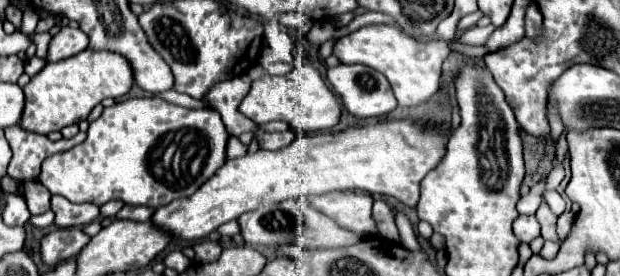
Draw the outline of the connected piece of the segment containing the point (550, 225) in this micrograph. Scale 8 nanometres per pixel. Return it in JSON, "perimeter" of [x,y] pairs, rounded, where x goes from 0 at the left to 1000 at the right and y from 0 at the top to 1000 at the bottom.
{"perimeter":[[[879,728],[873,736],[873,750],[869,750],[869,764],[863,772],[863,786],[866,786],[869,815],[873,815],[873,851],[876,851],[879,866],[892,866],[892,873],[905,884],[906,870],[900,859],[897,841],[898,779],[889,772],[889,757],[882,750]]]}

